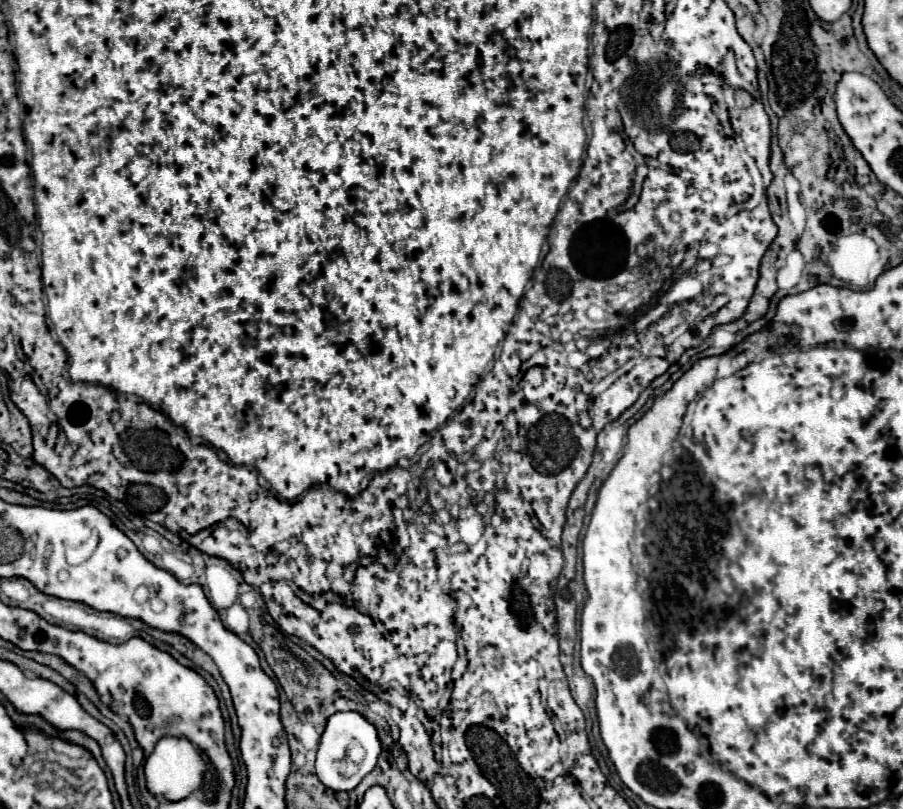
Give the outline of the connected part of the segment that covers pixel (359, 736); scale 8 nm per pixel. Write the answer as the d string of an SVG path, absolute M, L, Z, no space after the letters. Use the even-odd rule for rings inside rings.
M338 712L338 714L334 714L334 716L328 718L326 730L322 734L318 756L316 756L316 774L318 774L320 782L326 788L330 788L330 790L336 790L336 792L354 790L356 784L360 784L360 780L376 766L376 760L378 760L380 752L382 752L382 748L380 748L380 740L378 740L376 728L364 716L360 716L358 712ZM352 744L360 744L364 748L364 758L356 766L356 770L346 776L344 770L342 770L342 764L344 764L344 760L346 760L348 750L350 750Z

